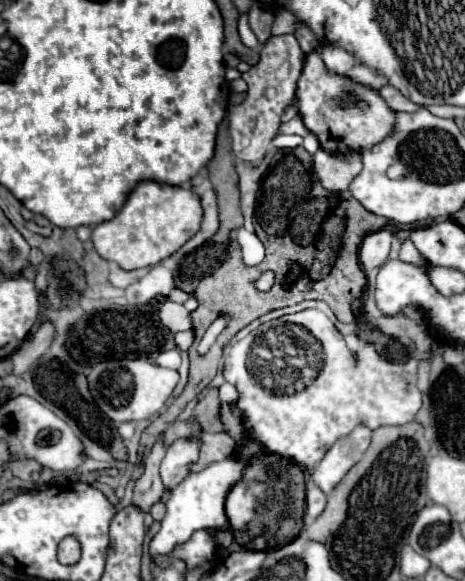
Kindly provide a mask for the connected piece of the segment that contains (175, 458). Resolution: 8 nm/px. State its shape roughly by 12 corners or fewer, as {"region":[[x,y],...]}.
{"region":[[174,442],[162,460],[160,478],[166,488],[184,480],[198,460],[200,442]]}

